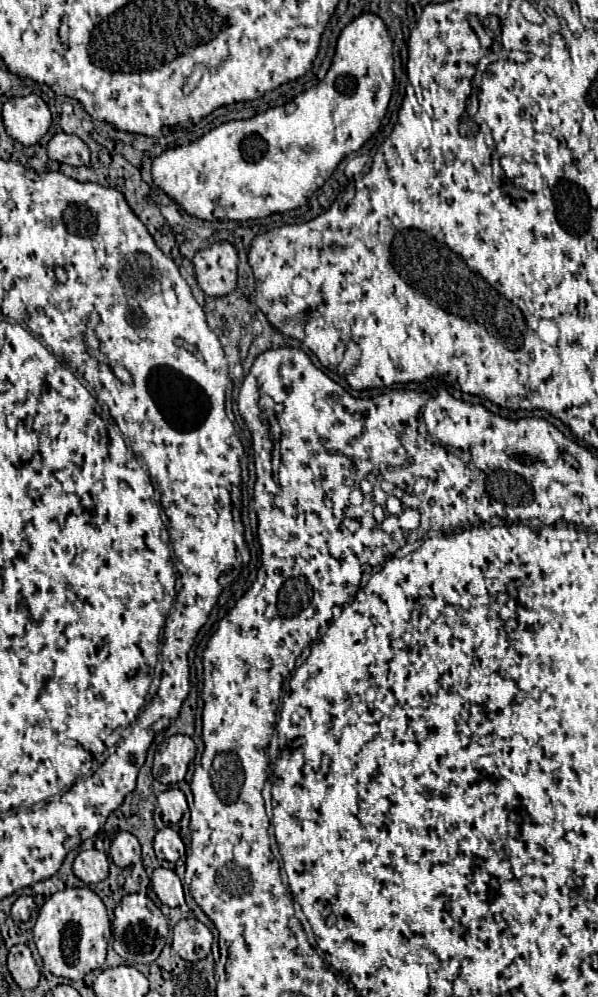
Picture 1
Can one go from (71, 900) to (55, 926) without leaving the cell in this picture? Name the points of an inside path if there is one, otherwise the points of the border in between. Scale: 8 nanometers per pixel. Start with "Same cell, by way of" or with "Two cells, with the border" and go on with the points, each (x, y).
Same cell, by way of (63, 907), (61, 916)

